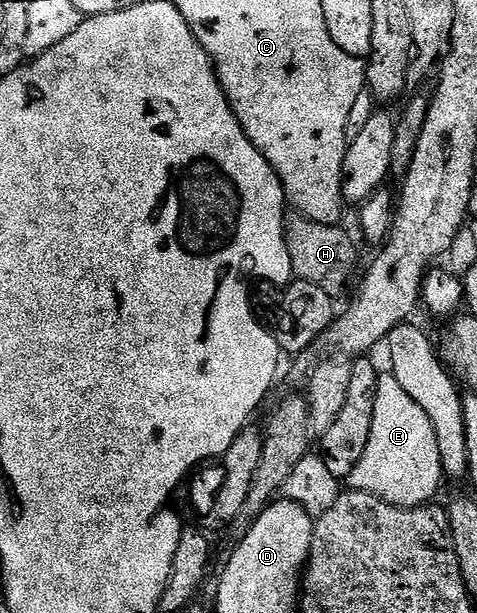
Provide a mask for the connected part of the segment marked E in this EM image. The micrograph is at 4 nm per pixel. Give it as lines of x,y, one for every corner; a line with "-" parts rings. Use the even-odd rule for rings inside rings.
392,372
378,373
375,412
367,452
363,452
363,460
355,464
347,482
352,489
373,494
392,506
412,507
432,503
443,483
435,428
431,428
427,412
423,412
423,408
419,408
419,404
415,404
407,392
403,392
403,384
395,380

